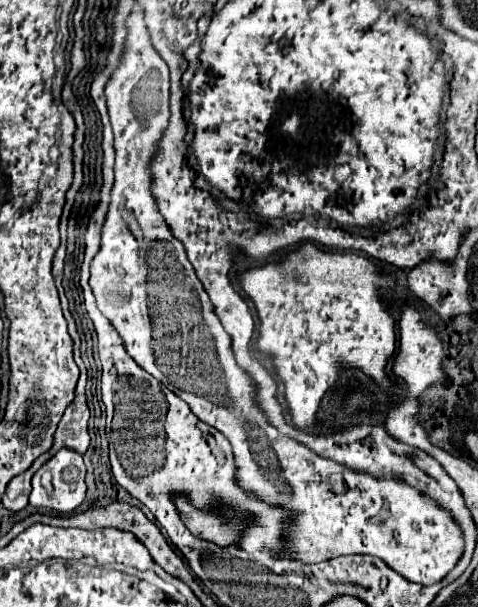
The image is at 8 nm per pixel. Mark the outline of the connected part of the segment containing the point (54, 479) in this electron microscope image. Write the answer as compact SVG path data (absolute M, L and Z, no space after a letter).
M59 449L35 475L33 475L33 491L29 495L29 503L33 507L45 507L57 513L69 513L77 509L85 499L85 463L83 455L73 449Z

